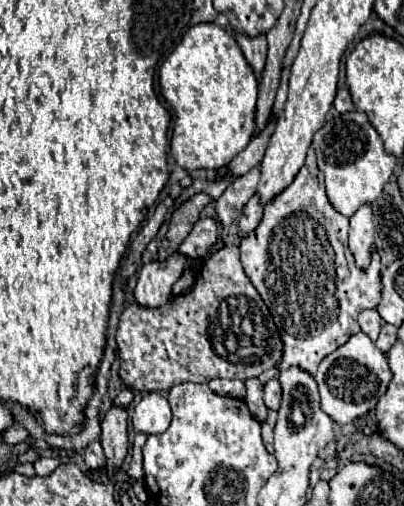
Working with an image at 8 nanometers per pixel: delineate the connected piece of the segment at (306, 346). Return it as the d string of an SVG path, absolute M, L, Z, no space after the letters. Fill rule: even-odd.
M314 147L308 149L306 163L298 171L294 181L264 205L264 217L260 225L240 239L240 255L244 271L270 309L284 345L282 359L278 361L278 371L284 371L286 367L302 367L306 373L314 375L318 363L326 355L336 351L342 343L346 343L350 335L360 331L356 323L360 311L376 309L380 303L380 255L372 255L370 267L356 267L354 257L348 249L348 217L330 207L322 171L316 165Z

